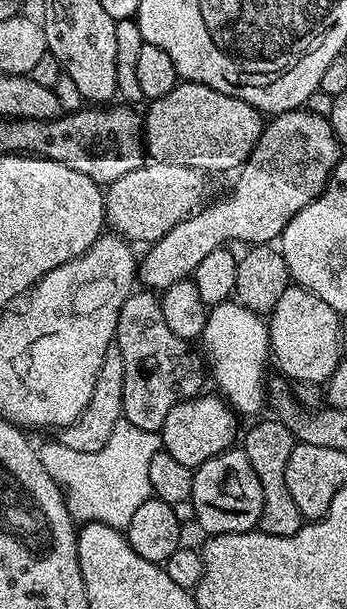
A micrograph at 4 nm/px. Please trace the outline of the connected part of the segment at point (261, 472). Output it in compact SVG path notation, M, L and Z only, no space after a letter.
M267 416L264 422L259 422L256 426L251 426L241 438L241 448L245 456L249 456L249 464L253 464L253 472L257 472L257 480L261 480L261 496L263 497L263 507L259 517L258 529L265 534L273 536L293 536L305 524L305 519L301 512L297 512L297 503L293 500L289 488L285 485L285 464L289 464L289 452L293 452L296 441L285 428L273 416Z

